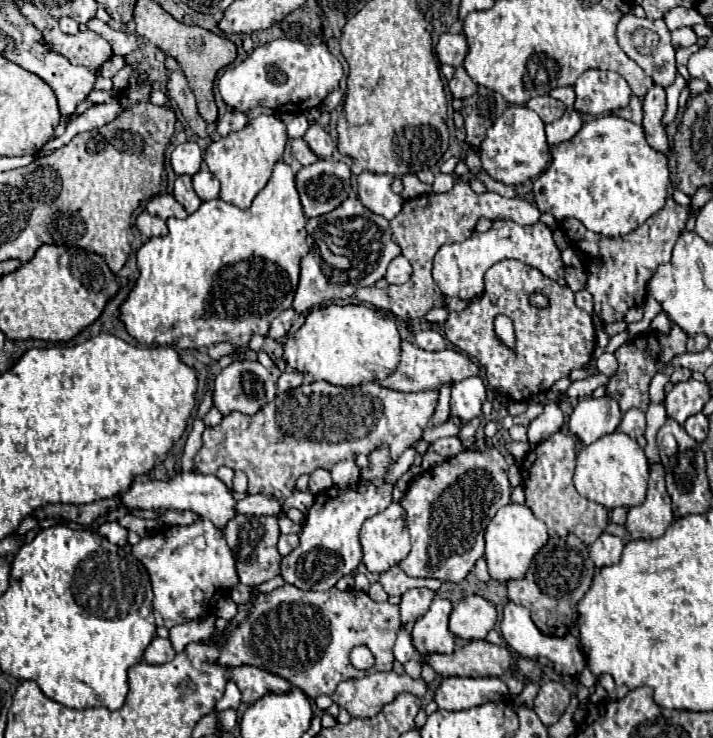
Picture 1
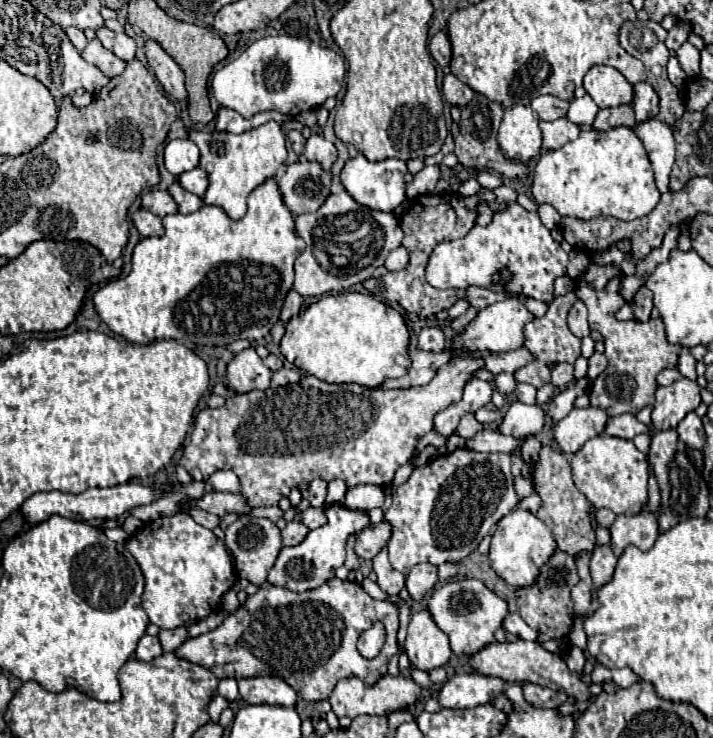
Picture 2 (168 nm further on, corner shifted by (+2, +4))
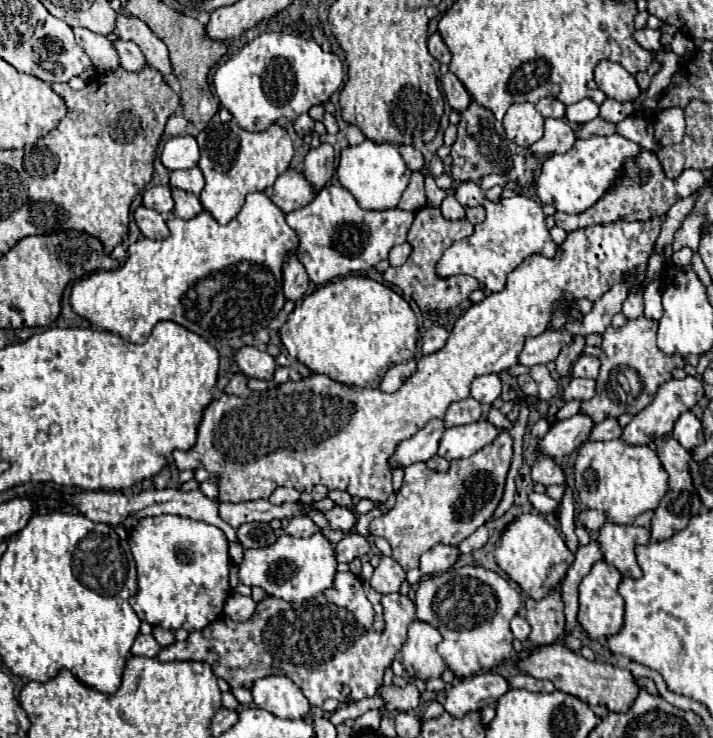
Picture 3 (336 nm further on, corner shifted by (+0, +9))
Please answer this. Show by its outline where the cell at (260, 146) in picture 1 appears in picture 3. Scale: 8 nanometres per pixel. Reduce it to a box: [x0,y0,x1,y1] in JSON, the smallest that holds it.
[196,121,294,225]

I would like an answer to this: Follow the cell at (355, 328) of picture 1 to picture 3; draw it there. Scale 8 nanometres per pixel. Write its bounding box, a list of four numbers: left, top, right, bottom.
[280,275,418,387]

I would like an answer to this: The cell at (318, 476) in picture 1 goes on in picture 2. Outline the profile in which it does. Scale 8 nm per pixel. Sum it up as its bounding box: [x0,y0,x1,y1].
[308,478,326,508]

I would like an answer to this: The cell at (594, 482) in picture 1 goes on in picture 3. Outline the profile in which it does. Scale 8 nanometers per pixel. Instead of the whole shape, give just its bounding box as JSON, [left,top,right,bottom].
[574,439,668,525]

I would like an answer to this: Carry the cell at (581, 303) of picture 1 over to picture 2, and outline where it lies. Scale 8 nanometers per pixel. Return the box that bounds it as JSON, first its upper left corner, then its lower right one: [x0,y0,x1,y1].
[568,300,590,338]

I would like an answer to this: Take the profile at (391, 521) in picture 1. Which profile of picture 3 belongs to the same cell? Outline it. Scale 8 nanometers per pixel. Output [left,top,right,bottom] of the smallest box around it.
[334,533,370,563]

